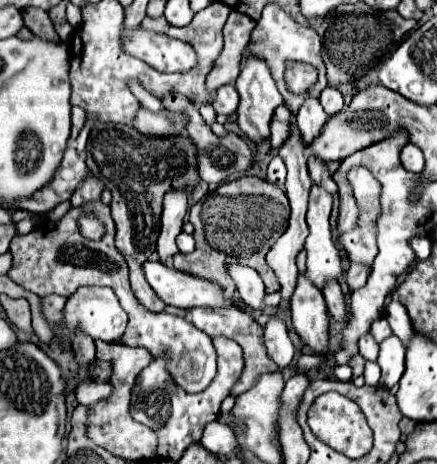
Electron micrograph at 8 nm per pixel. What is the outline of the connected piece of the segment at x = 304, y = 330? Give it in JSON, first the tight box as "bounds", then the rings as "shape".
{"bounds":[292,275,330,355],"shape":[[[304,275],[298,277],[292,295],[292,325],[300,339],[318,355],[328,353],[328,327],[330,317],[322,291],[316,289]]]}

